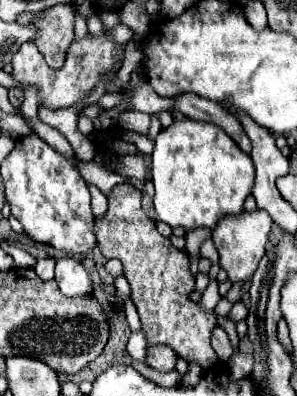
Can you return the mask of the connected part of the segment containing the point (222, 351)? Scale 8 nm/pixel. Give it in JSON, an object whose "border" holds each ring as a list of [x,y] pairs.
{"border":[[[216,326],[212,331],[211,344],[216,355],[218,355],[218,359],[226,363],[232,355],[232,345],[230,345],[227,333],[221,327]]]}

